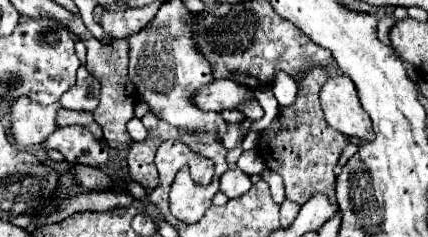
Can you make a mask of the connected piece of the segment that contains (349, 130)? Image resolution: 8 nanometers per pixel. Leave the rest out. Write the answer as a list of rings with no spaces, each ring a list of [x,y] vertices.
[[[331,76],[323,84],[319,98],[325,120],[333,130],[367,142],[375,140],[369,114],[361,108],[357,88],[349,76]]]

